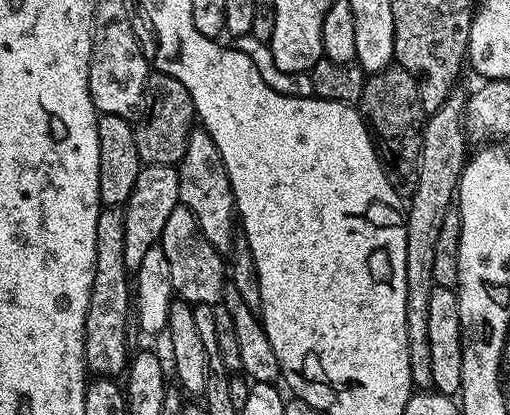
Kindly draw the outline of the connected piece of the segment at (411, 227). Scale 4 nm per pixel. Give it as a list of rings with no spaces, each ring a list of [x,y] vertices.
[[[464,91],[451,92],[446,101],[429,113],[423,130],[423,148],[420,150],[419,178],[415,193],[408,199],[410,205],[404,216],[408,250],[406,251],[406,329],[408,330],[408,366],[410,383],[415,389],[426,390],[432,385],[432,353],[428,351],[428,305],[436,286],[432,265],[436,255],[436,238],[440,238],[440,226],[444,214],[455,203],[458,180],[466,167],[468,137],[466,135],[466,102]]]

